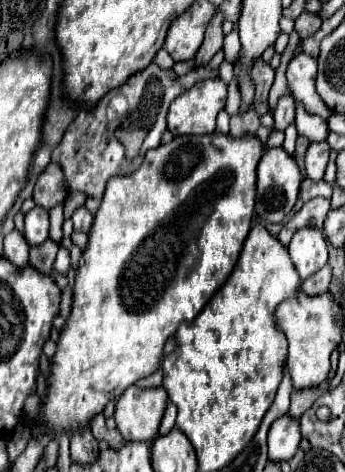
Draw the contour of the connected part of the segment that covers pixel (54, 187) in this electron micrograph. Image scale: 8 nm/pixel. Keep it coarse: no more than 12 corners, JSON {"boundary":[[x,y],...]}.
{"boundary":[[49,163],[39,175],[33,201],[43,209],[67,197],[63,173]]}

